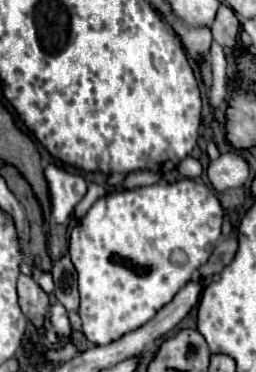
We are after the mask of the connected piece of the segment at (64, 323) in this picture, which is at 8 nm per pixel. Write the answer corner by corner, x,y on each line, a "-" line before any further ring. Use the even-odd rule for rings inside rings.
52,304
50,306
50,322
54,326
54,330
64,336
64,338
70,338
70,332
72,332
72,326
68,322
68,312
66,308
62,308
62,304

